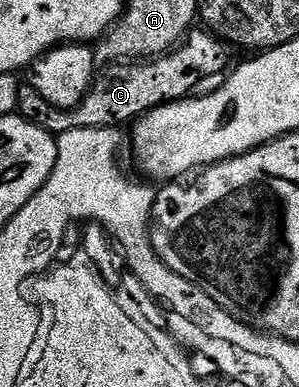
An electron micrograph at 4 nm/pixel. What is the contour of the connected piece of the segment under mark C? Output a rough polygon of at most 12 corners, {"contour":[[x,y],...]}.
{"contour":[[209,30],[99,71],[75,108],[19,86],[17,115],[61,134],[118,128],[231,67]]}

